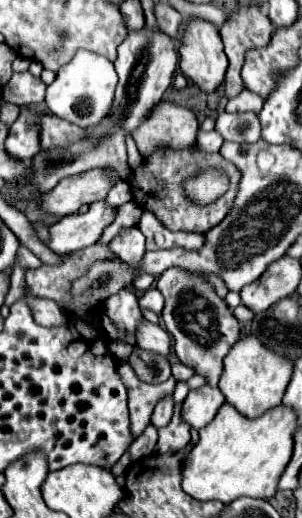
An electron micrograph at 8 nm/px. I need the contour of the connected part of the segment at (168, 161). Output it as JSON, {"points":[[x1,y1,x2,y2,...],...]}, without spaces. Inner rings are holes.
{"points":[[198,144,188,146,188,150,164,150,164,154,150,154,148,158,144,158,144,162,138,168,134,168,134,172,130,176,132,196,134,196,134,202,138,206,142,206,144,210,152,212,172,232,184,230,184,232,198,232,198,234,208,232,212,226,218,226,218,222,226,218,226,214,232,208,232,202,236,198,238,182,240,182,240,170,236,170,236,166,232,166,232,162,224,160,220,152,206,154],[208,164,214,166,214,168,222,168,222,170,228,172,228,176,230,176,230,188,214,204,210,204,210,206,196,206,196,204,192,204,182,194,180,184,182,184,182,180,186,176,194,174,196,170,200,170,200,168,204,168]]}

